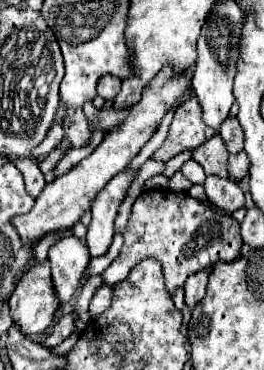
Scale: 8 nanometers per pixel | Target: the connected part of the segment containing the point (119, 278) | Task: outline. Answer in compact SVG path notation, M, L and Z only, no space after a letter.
M145 190L133 204L133 212L123 234L125 242L119 256L105 268L105 284L115 286L123 282L137 262L145 258L155 258L163 266L165 288L169 294L183 288L185 280L205 268L211 268L219 260L237 260L241 256L241 236L239 222L227 214L215 210L213 204L193 198L187 192L159 192Z

